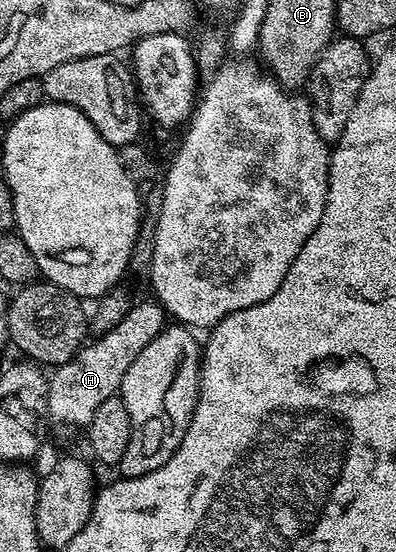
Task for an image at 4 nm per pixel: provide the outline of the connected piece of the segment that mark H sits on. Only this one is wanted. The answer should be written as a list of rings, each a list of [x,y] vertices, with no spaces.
[[[146,298],[131,310],[131,314],[127,314],[127,318],[123,318],[123,322],[119,322],[119,326],[115,326],[110,332],[104,333],[94,344],[86,343],[80,349],[76,356],[70,360],[52,369],[49,376],[49,393],[47,394],[47,406],[49,407],[49,419],[54,425],[62,424],[65,428],[81,428],[88,429],[95,409],[102,402],[107,402],[107,398],[118,395],[123,382],[123,374],[127,374],[127,370],[131,366],[131,362],[135,362],[135,358],[139,358],[139,354],[155,337],[167,327],[167,313],[156,299]]]

